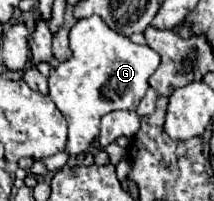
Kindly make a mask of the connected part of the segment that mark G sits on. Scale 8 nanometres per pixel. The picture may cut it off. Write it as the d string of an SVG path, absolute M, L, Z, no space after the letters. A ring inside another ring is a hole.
M99 16L77 20L69 30L73 58L61 62L49 76L49 98L67 120L69 134L65 152L75 158L91 146L99 134L99 120L113 110L135 110L149 88L149 76L159 66L159 54L149 46L133 44L127 36L113 32Z

